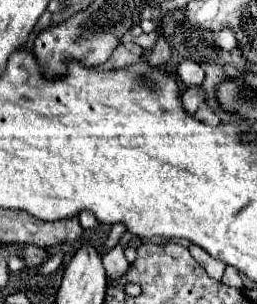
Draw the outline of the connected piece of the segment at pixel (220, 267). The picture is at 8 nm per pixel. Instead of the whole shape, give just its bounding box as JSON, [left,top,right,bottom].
[189,246,226,281]

